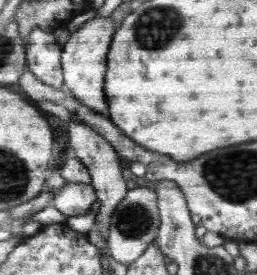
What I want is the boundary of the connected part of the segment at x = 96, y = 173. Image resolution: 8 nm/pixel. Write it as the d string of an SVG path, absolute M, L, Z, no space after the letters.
M69 122L67 147L71 155L81 160L81 163L88 169L91 185L96 191L96 198L101 203L99 212L95 218L95 224L91 232L92 236L102 242L101 239L107 239L110 234L111 219L113 213L116 211L116 206L123 201L125 194L128 193L125 187L125 181L121 177L121 165L117 159L115 148L100 134L100 132L93 131L92 127L81 122Z

